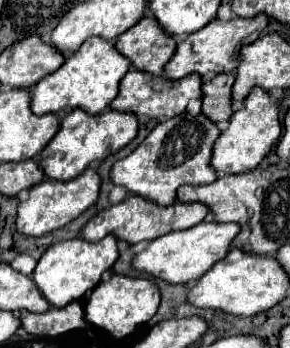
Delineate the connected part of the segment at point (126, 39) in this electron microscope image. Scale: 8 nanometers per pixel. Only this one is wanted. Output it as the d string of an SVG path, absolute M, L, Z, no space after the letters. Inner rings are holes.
M145 16L117 38L115 48L125 54L137 70L147 70L151 74L163 76L165 64L177 50L177 40L175 36L163 32L155 18Z

